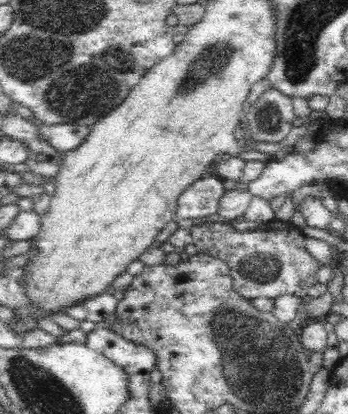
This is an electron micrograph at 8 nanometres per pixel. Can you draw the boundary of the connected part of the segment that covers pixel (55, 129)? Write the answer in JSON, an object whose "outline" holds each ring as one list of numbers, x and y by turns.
{"outline":[[57,123,48,124,43,128,38,127,38,132,62,153,80,147,86,141,90,130,91,126,76,123]]}

